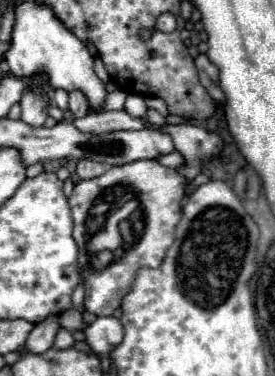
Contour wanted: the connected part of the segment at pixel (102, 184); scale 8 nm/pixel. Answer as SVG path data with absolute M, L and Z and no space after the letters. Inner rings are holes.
M142 160L142 162L132 162L130 166L114 166L108 172L104 172L98 178L90 178L90 180L82 180L74 186L74 192L70 196L70 208L72 208L72 216L74 216L74 240L78 242L80 248L80 256L78 256L78 268L84 280L84 292L86 292L86 310L96 314L96 316L112 316L116 308L120 308L122 298L128 294L132 282L134 282L134 274L140 268L158 268L166 256L166 250L174 244L174 232L176 226L182 218L182 198L186 194L186 178L174 170L174 168L166 168L162 164L158 164L158 160ZM108 186L132 186L138 194L140 194L140 204L144 208L146 214L146 226L142 232L142 238L128 248L122 258L108 262L104 268L96 268L90 262L88 250L86 250L86 218L88 212L94 204L94 200L108 188Z

